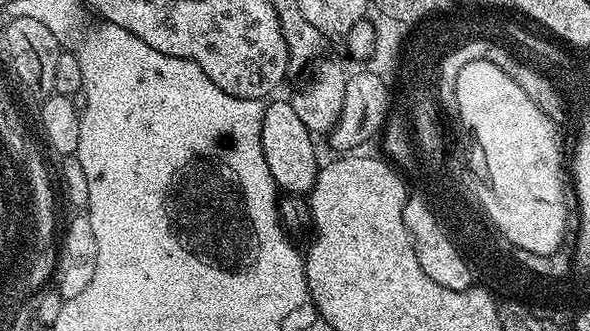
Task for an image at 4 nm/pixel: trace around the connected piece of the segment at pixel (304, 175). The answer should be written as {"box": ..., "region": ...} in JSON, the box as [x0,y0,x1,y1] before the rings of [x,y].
{"box":[261,98,320,196],"region":[[[285,98],[277,99],[266,103],[261,133],[264,159],[268,161],[268,169],[272,169],[274,184],[279,189],[305,196],[314,188],[320,170],[318,151],[314,148],[315,136],[304,125],[304,121],[300,121],[300,116],[297,115],[296,109],[292,109],[289,101]]]}

